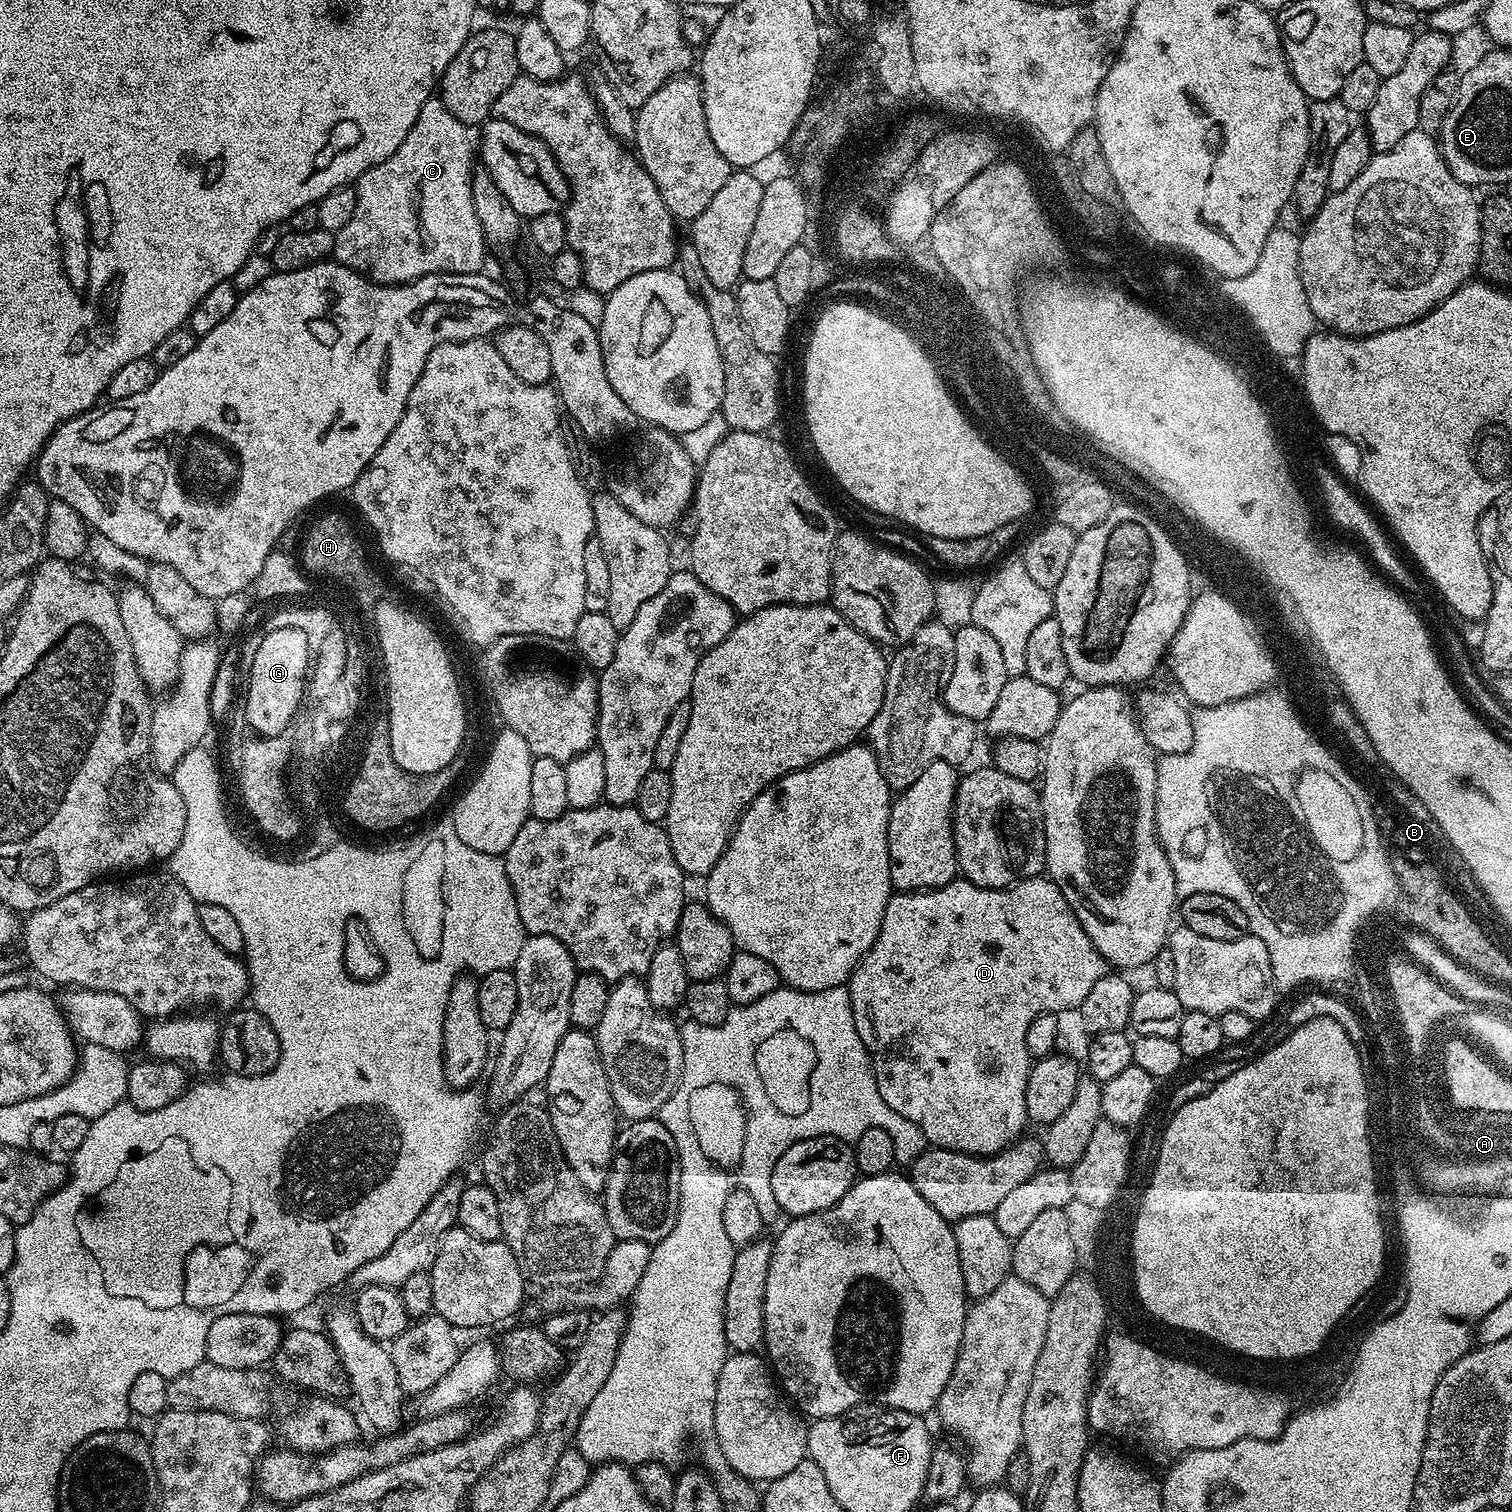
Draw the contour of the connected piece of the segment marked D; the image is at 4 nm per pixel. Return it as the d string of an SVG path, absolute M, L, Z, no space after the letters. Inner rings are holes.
M1037 875L1031 879L1018 880L1006 888L979 888L968 879L957 878L941 888L922 892L896 892L892 895L878 930L878 938L872 949L856 965L846 987L852 1003L854 1026L863 1029L864 1020L868 1023L866 1036L870 1041L872 1072L886 1106L898 1110L902 1118L910 1118L910 1122L922 1130L929 1145L949 1148L952 1152L966 1152L969 1156L994 1156L1021 1139L1023 1132L1020 1131L1030 1124L1026 1110L1026 1082L1030 1067L1026 1030L1030 1030L1030 1022L1046 1012L1065 1014L1071 1008L1072 1011L1079 1009L1086 994L1090 994L1094 982L1098 982L1098 978L1105 974L1106 961L1090 942L1086 930L1082 930L1070 902L1066 902L1055 880Z

